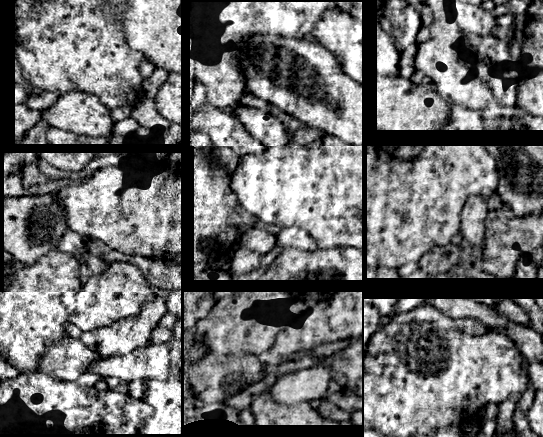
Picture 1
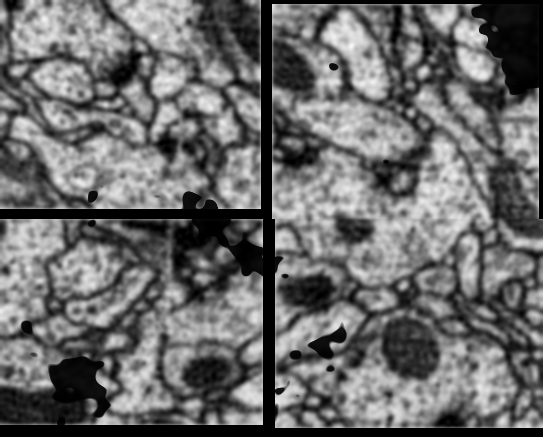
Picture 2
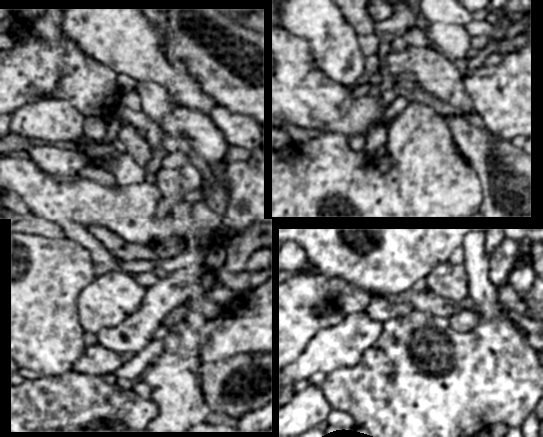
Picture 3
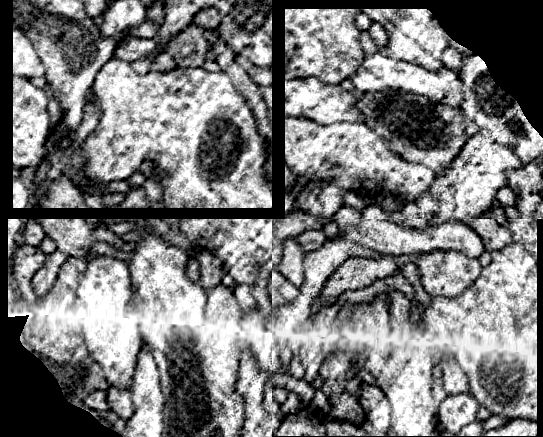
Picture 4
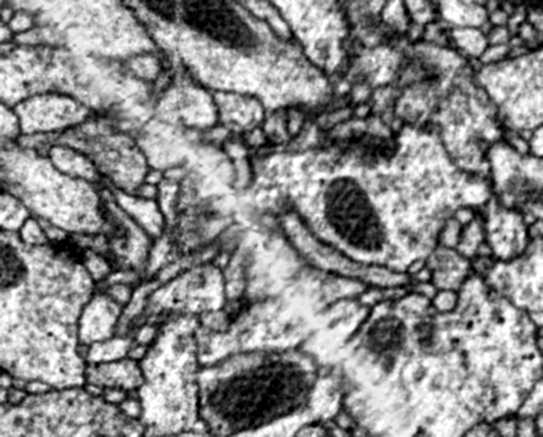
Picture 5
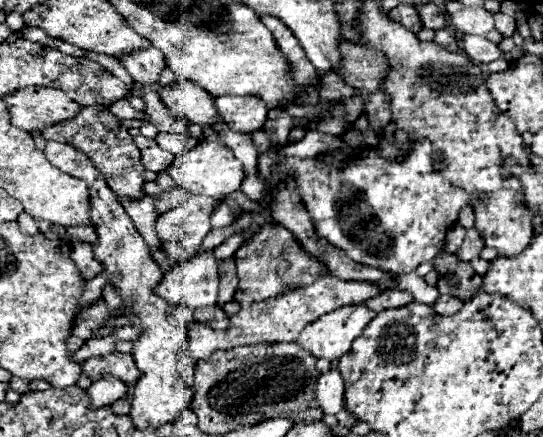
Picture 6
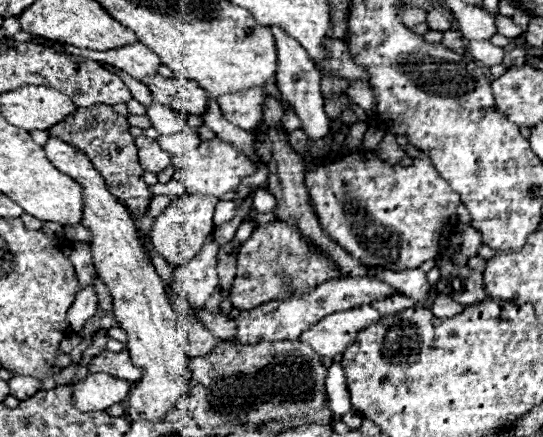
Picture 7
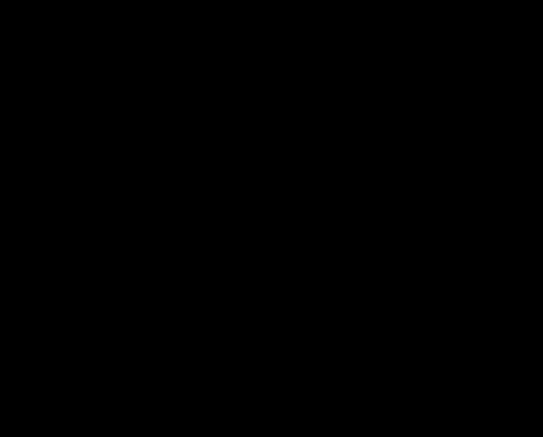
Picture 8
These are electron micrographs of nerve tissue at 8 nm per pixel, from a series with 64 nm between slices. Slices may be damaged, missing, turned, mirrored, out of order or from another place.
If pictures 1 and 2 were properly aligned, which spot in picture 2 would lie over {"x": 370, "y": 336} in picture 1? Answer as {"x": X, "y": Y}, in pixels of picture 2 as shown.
{"x": 358, "y": 330}

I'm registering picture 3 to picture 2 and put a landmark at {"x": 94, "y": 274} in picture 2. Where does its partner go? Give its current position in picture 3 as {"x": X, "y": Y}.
{"x": 122, "y": 301}

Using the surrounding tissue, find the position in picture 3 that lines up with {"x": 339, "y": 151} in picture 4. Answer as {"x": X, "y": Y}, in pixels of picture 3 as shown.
{"x": 287, "y": 325}

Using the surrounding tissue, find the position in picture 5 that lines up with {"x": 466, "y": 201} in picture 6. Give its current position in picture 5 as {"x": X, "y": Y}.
{"x": 462, "y": 196}

